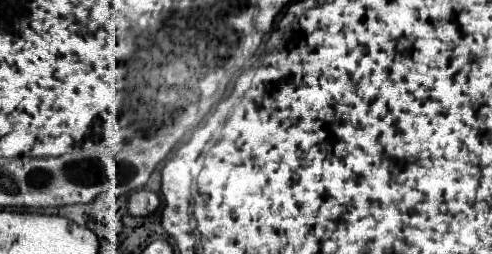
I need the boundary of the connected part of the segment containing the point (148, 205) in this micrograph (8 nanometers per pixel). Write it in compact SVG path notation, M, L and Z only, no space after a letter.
M137 189L127 197L127 211L131 215L149 215L159 207L159 197L153 191Z

